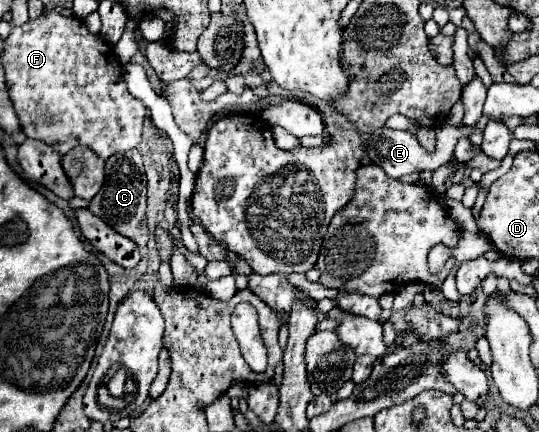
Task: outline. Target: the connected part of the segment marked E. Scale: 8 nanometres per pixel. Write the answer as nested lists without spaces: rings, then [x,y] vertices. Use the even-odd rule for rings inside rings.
[[[482,116],[474,128],[464,128],[464,126],[458,126],[458,128],[456,128],[456,126],[438,127],[436,130],[437,143],[433,152],[428,152],[426,148],[422,148],[420,142],[418,142],[418,138],[416,138],[412,132],[382,128],[380,140],[378,140],[378,142],[372,142],[366,152],[368,152],[368,156],[372,158],[372,162],[378,164],[390,178],[400,178],[400,176],[404,176],[404,174],[412,174],[412,172],[436,170],[436,168],[440,168],[442,164],[446,164],[446,162],[452,158],[458,136],[468,136],[468,134],[472,134],[474,130],[484,131],[488,121],[490,121],[489,117]]]

